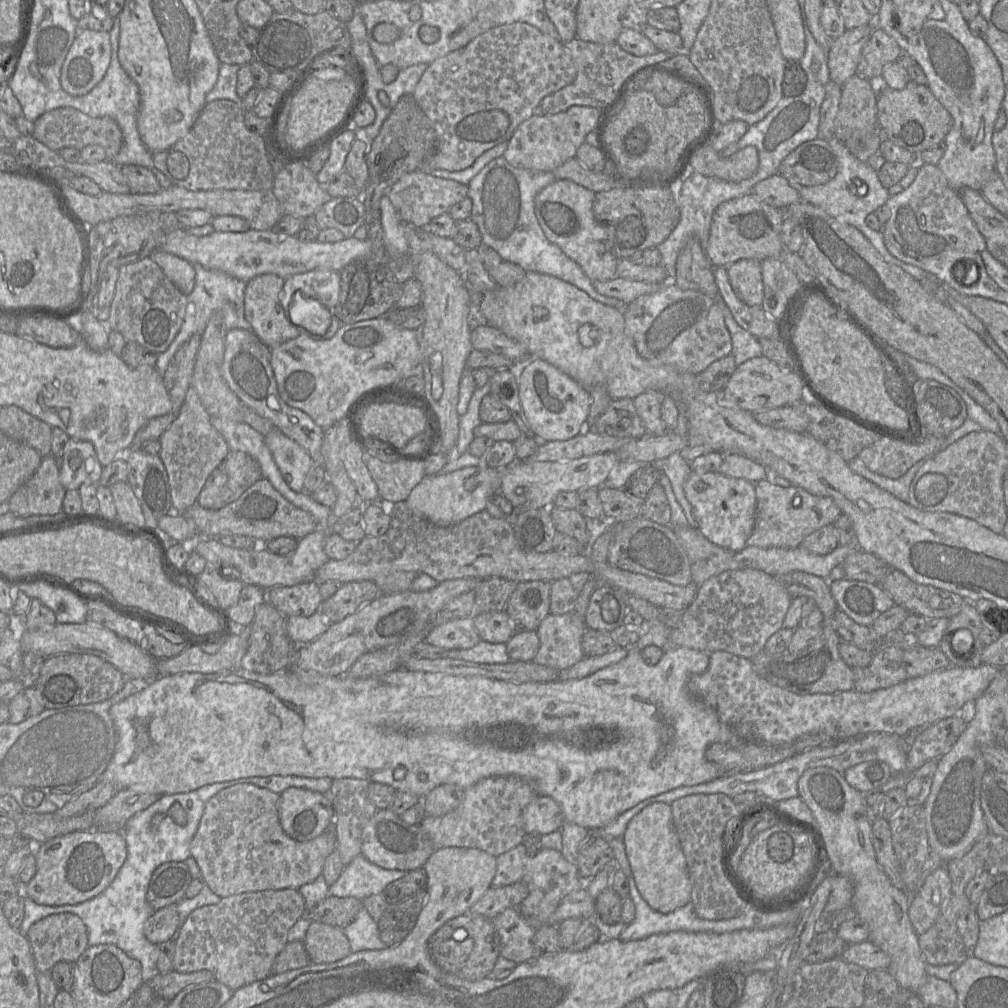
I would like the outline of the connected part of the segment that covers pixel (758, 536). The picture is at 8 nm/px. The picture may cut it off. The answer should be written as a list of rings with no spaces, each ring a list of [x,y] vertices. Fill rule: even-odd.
[[[767,479],[754,484],[756,519],[754,529],[747,539],[747,546],[796,548],[806,536],[823,526],[833,524],[842,513],[831,497],[813,495],[798,486],[782,487]]]

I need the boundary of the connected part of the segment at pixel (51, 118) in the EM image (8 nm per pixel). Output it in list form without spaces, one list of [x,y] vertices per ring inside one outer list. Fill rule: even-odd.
[[[73,107],[56,108],[41,115],[34,121],[32,136],[54,151],[64,147],[81,150],[90,144],[100,145],[105,149],[106,160],[113,160],[123,144],[122,130],[113,118],[91,117]]]

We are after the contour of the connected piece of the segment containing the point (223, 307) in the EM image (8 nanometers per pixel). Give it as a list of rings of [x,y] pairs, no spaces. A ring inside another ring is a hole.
[[[198,263],[192,265],[196,272],[195,286],[193,291],[187,295],[188,304],[186,307],[186,315],[173,342],[166,351],[158,355],[156,361],[155,367],[161,375],[164,375],[177,350],[188,341],[192,335],[203,334],[210,317],[215,312],[220,312],[222,314],[227,330],[241,328],[252,331],[251,324],[244,316],[244,293],[247,282],[219,270],[207,269]]]

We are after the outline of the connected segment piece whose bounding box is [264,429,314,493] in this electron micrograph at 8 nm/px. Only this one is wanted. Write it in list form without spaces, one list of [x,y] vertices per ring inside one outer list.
[[[279,429],[270,431],[264,441],[289,487],[297,493],[306,493],[304,480],[314,466],[309,453]]]

